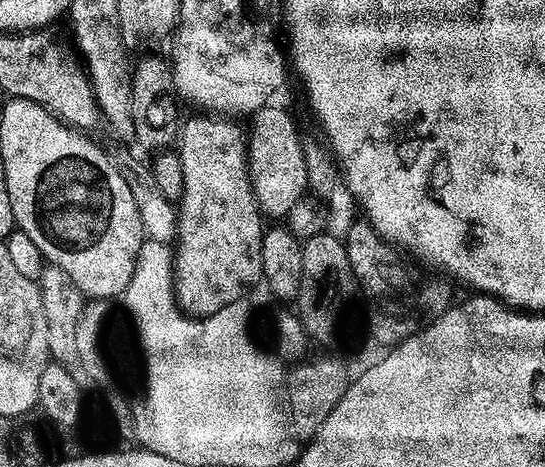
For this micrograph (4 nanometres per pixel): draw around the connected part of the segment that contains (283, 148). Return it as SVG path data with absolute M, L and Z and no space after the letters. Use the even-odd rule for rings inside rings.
M267 103L253 112L249 118L250 133L246 137L246 172L250 176L250 187L259 210L267 218L285 218L296 203L307 196L304 165L303 138L298 137L298 125L290 118L286 109L275 103Z

